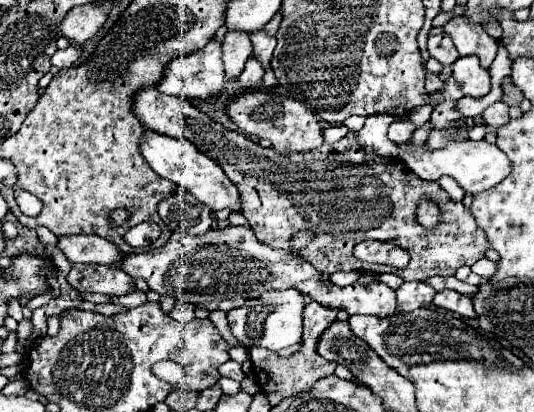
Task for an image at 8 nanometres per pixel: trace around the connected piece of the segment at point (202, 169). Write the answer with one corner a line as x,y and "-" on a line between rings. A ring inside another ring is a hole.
146,131
144,139
140,141
140,151
146,159
146,163
164,179
170,179
182,187
186,187
198,201
202,201
206,207
212,211
218,209
230,209
230,211
240,211
240,193
238,187
226,177
222,167
206,157
198,147
184,137
168,137
168,135
158,135
154,131

